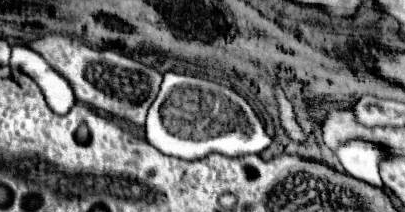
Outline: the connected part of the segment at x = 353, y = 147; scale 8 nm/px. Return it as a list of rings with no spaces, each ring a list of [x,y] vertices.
[[[349,140],[341,144],[335,154],[339,156],[347,174],[363,182],[371,182],[373,186],[383,186],[379,176],[379,160],[385,156],[385,152],[381,146],[363,140]]]

